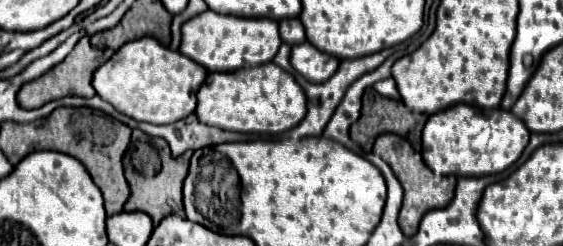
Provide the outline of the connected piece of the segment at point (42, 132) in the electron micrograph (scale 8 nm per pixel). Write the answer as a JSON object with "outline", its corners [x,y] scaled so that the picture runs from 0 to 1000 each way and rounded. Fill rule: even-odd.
{"outline":[[[105,435],[85,476],[57,496],[55,516],[48,516],[48,524],[59,533],[59,549],[55,549],[59,614],[73,614],[73,606],[108,614],[108,622],[119,622],[119,630],[140,646],[151,671],[151,687],[165,720],[169,752],[183,785],[190,874],[204,874],[204,866],[218,858],[218,825],[229,801],[229,760],[218,720],[215,638],[218,638],[222,606],[229,598],[233,516],[226,516],[222,500],[215,500],[215,492],[201,484],[197,467],[172,451],[172,443]]]}

